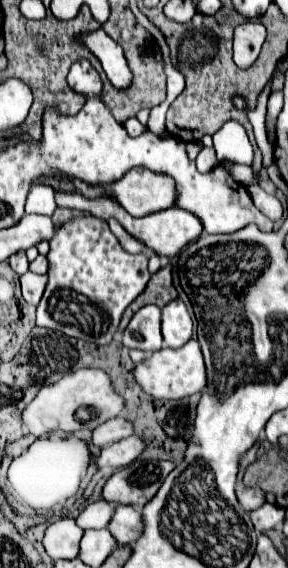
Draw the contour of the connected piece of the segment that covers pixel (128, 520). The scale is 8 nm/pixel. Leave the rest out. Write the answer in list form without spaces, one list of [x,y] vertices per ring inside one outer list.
[[[116,506],[108,530],[112,532],[112,538],[116,538],[118,546],[132,544],[142,534],[142,514],[132,506]]]

